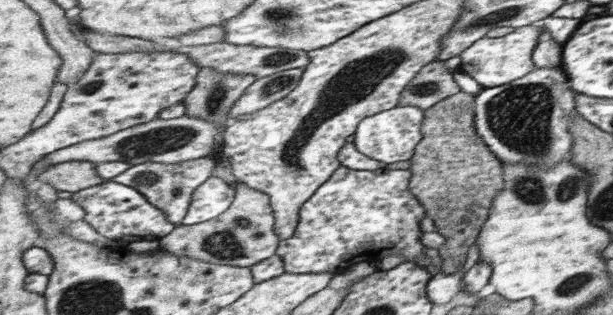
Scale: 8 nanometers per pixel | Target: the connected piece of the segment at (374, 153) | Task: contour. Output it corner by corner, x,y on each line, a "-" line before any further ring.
415,106
394,107
387,111
368,116
359,123
359,131
353,137
354,147
369,158
392,164
392,162
402,162
414,158
414,148
422,140
420,134
422,122
422,109

